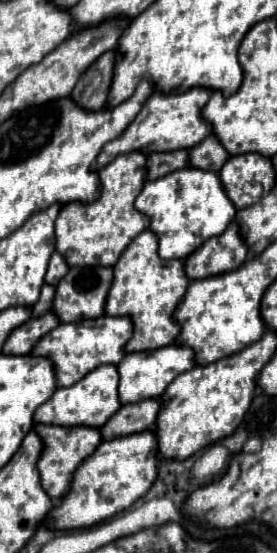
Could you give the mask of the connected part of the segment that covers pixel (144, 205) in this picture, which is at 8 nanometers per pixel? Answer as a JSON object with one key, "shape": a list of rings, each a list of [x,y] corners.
{"shape":[[[192,167],[148,181],[136,197],[134,207],[150,219],[148,229],[158,237],[158,255],[162,259],[186,259],[204,241],[224,233],[236,213],[236,207],[224,193],[218,175],[214,171]]]}

